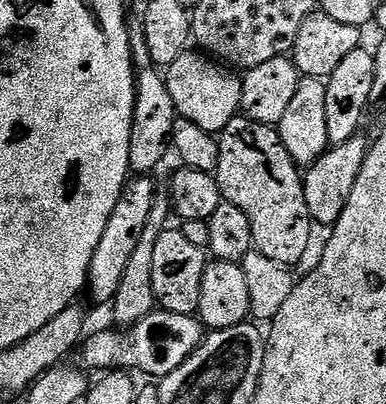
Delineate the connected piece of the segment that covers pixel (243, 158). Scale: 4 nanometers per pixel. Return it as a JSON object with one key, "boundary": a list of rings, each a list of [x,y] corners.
{"boundary":[[[236,117],[220,131],[219,142],[219,165],[215,174],[222,200],[231,205],[239,205],[247,221],[251,221],[253,246],[257,253],[269,257],[284,268],[295,268],[296,263],[304,261],[305,254],[309,251],[315,224],[307,209],[302,172],[291,153],[287,153],[276,126],[268,127],[244,117]]]}

